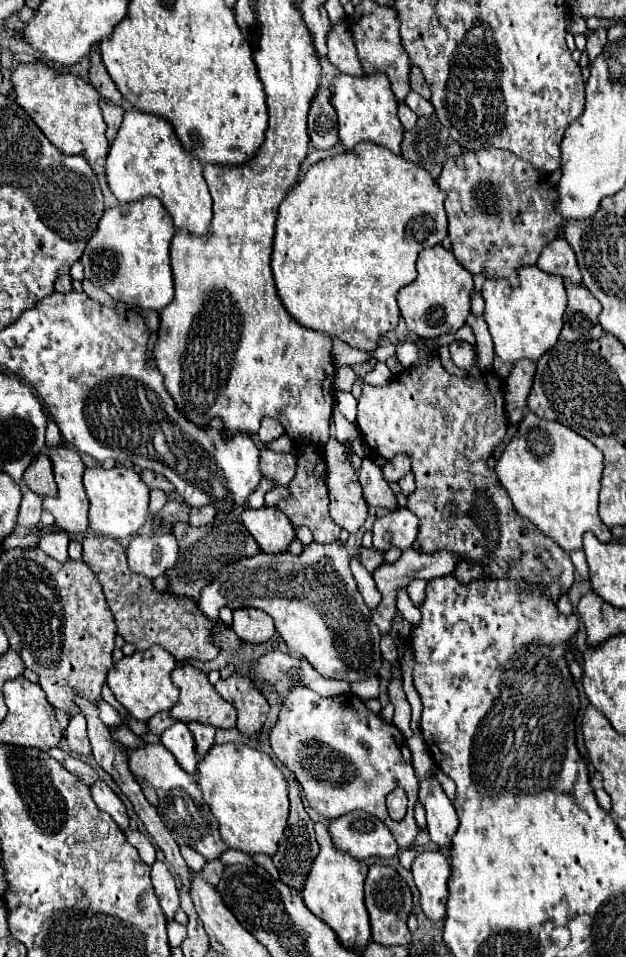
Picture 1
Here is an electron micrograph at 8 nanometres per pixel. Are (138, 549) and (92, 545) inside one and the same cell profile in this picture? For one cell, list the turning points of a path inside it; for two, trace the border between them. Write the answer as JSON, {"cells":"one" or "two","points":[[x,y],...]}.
{"cells":"two","points":[[126,544],[126,557],[131,572],[146,576],[147,578],[150,578],[152,581]]}

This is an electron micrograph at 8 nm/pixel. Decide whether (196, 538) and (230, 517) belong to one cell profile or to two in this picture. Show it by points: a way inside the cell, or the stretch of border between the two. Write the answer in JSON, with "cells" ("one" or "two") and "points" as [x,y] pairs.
{"cells":"one","points":[[213,533]]}

